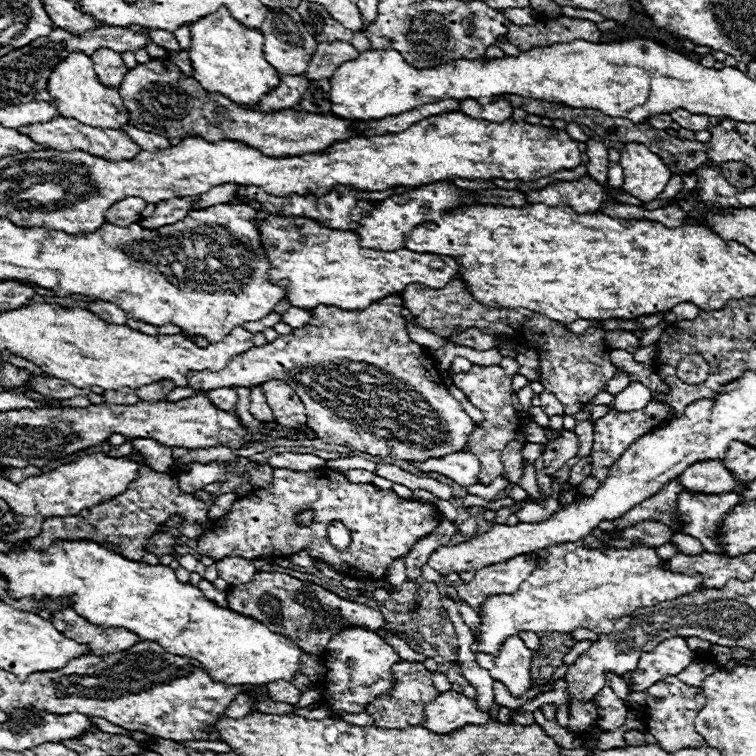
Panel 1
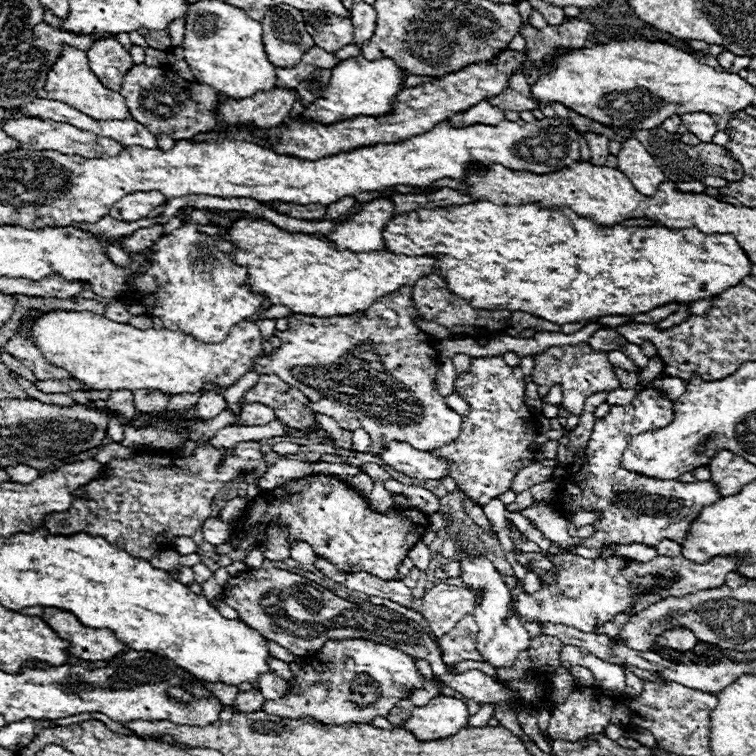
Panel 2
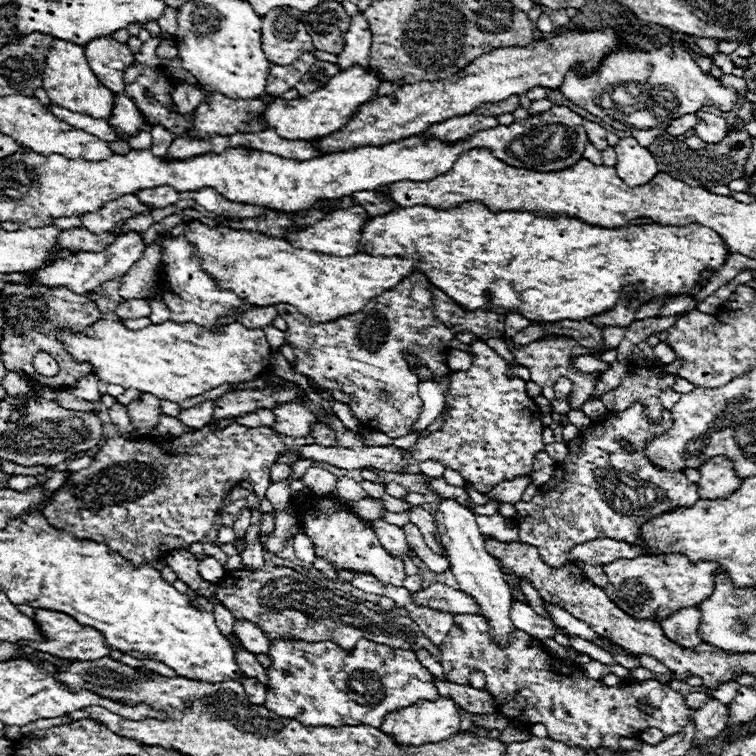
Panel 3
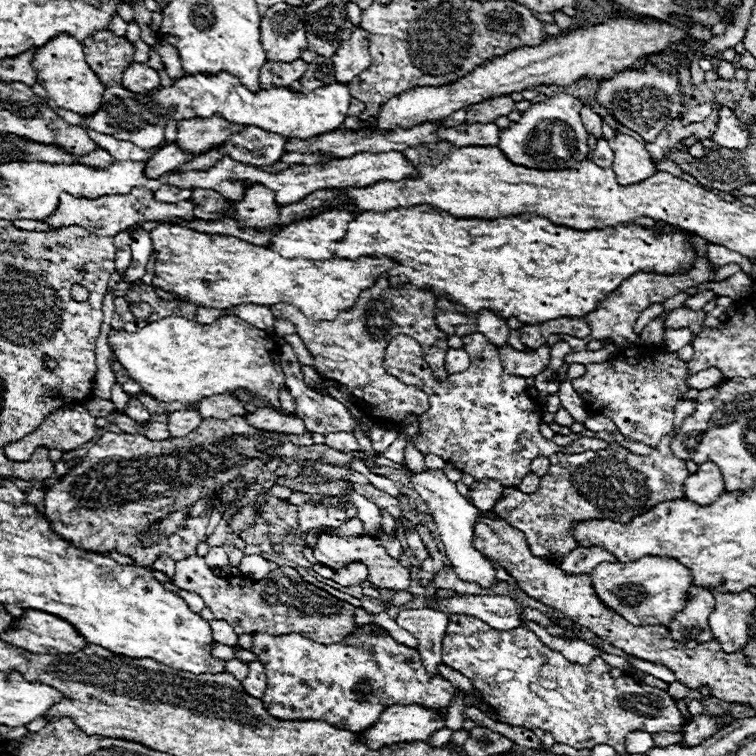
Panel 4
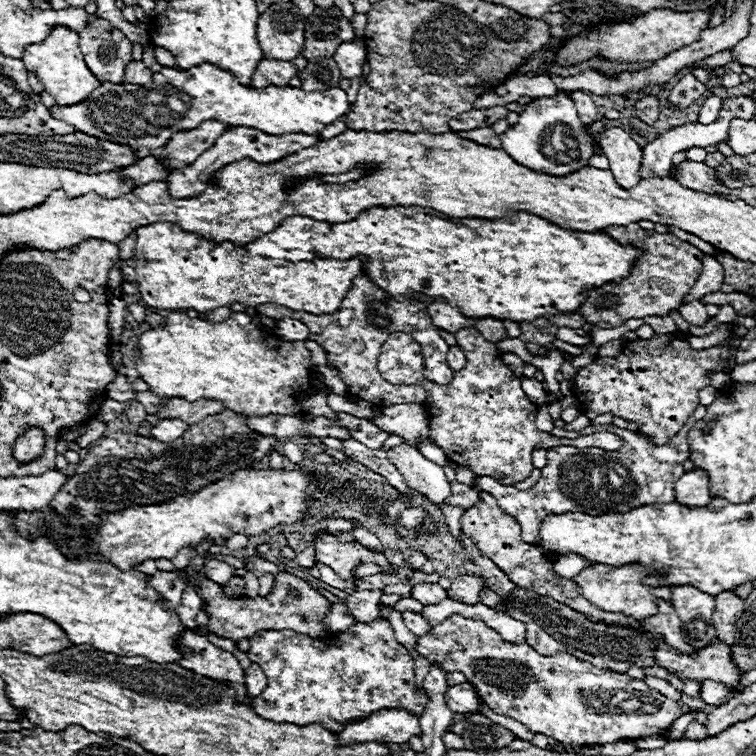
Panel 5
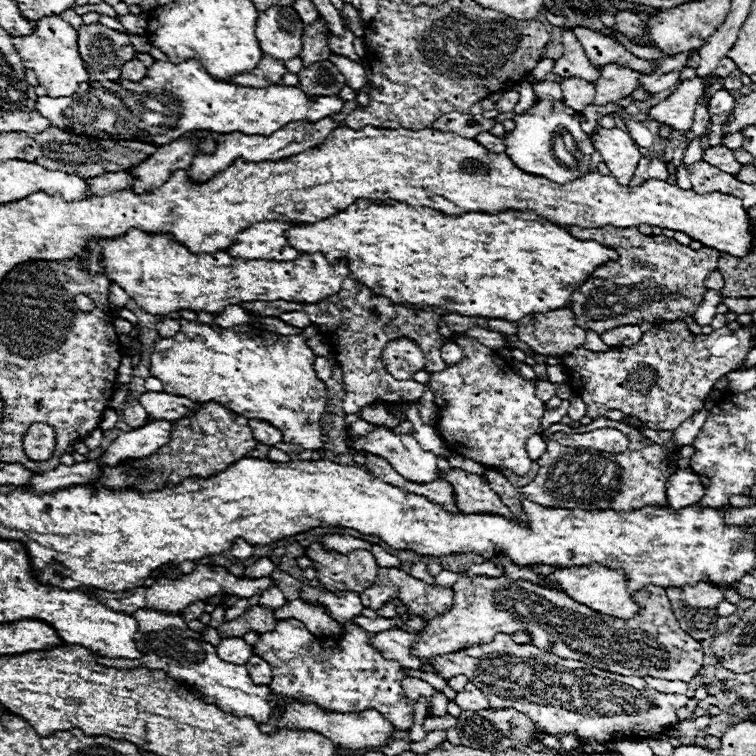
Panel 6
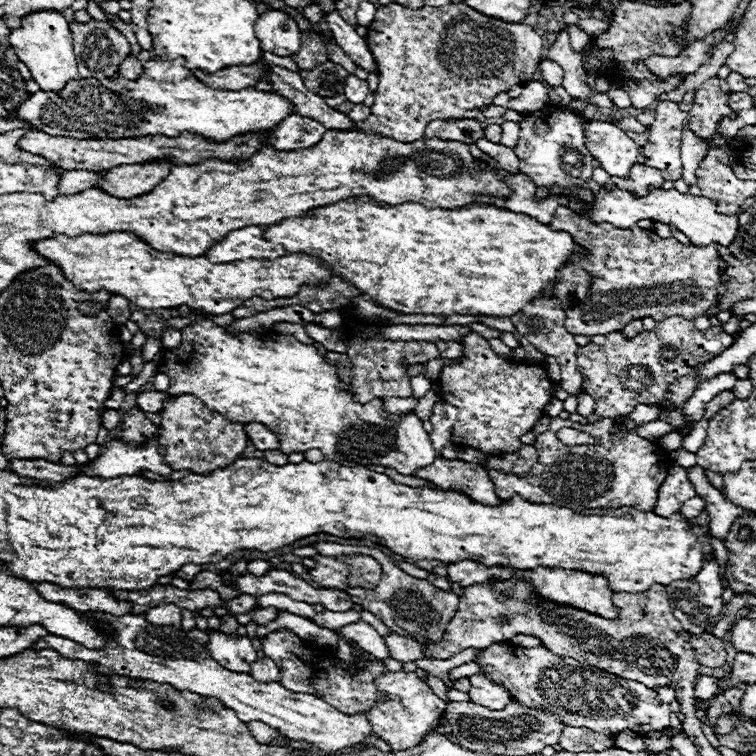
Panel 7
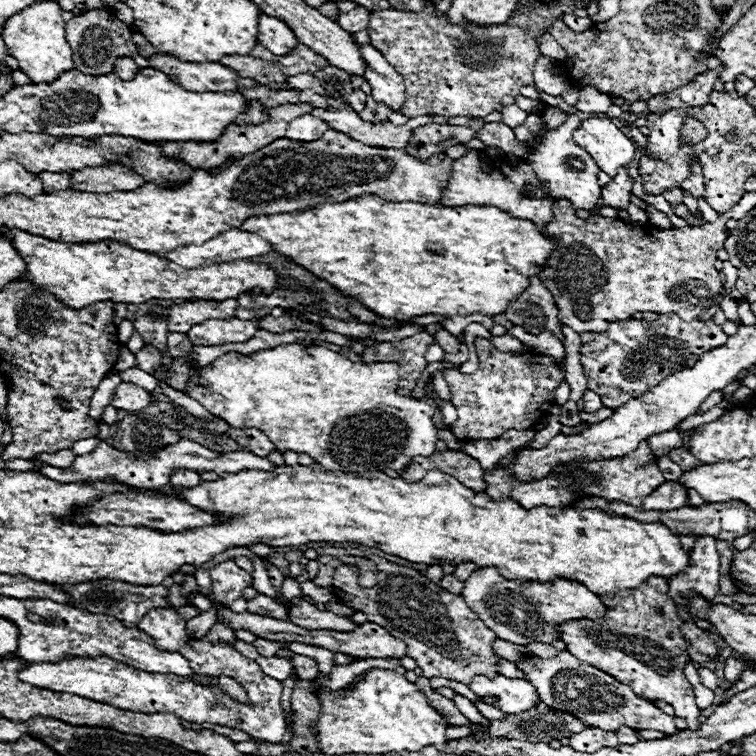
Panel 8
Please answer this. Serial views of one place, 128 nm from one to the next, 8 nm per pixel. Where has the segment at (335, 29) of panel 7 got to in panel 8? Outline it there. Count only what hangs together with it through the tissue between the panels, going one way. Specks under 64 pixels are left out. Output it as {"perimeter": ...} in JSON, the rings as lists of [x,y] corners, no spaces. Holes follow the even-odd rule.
{"perimeter":[[[360,46],[360,52],[366,60],[366,80],[372,86],[374,100],[390,106],[392,110],[400,110],[408,98],[402,76],[394,72],[394,68],[378,50],[374,50],[374,46]]]}

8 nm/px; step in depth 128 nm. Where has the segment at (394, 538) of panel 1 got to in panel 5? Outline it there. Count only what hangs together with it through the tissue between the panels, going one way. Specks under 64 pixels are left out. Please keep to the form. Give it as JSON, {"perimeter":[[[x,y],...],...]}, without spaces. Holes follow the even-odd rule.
{"perimeter":[[[324,534],[314,540],[314,552],[316,552],[316,562],[330,566],[342,580],[354,582],[354,568],[360,564],[374,562],[382,568],[388,568],[388,560],[384,554],[372,552],[364,548],[358,542],[338,542],[334,536]]]}

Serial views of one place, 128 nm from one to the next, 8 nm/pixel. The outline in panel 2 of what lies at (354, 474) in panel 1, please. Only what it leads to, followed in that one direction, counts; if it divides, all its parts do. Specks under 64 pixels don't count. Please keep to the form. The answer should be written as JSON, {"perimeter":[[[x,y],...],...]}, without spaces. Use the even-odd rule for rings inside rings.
{"perimeter":[[[360,472],[358,476],[354,476],[354,478],[350,480],[350,484],[352,484],[354,488],[358,488],[358,492],[362,492],[362,494],[368,494],[368,492],[372,490],[372,484],[374,484],[374,480],[372,480],[368,474]]]}

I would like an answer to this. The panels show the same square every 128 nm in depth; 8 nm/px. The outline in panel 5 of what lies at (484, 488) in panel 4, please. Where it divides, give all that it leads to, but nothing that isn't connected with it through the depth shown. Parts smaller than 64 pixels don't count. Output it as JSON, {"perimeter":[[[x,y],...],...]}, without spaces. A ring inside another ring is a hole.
{"perimeter":[[[450,482],[450,496],[446,498],[446,504],[454,504],[460,506],[464,510],[468,510],[470,506],[476,504],[478,500],[478,486],[470,486],[470,484],[460,484],[460,482]]]}

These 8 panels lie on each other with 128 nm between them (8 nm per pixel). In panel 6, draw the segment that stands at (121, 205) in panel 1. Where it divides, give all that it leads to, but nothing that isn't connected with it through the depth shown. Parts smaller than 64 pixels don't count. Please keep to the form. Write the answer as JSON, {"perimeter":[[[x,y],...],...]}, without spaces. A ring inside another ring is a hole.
{"perimeter":[[[328,116],[326,120],[318,120],[318,124],[310,124],[306,120],[294,122],[294,124],[286,124],[286,128],[280,128],[278,132],[270,134],[270,136],[248,136],[242,132],[234,132],[234,134],[220,134],[216,136],[218,140],[218,150],[214,154],[204,154],[204,156],[196,156],[192,166],[188,168],[188,174],[196,180],[196,182],[206,182],[208,178],[212,178],[216,172],[228,168],[236,158],[242,158],[246,162],[262,162],[262,160],[280,160],[280,158],[288,158],[288,156],[296,156],[304,150],[310,150],[318,144],[322,144],[326,140],[326,136],[330,136],[332,130],[336,130],[338,126],[342,126],[342,120],[334,120]]]}

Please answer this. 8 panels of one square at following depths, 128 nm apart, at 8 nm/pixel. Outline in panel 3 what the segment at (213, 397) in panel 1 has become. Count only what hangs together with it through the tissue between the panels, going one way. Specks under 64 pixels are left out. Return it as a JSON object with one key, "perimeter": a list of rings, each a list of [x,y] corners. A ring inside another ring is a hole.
{"perimeter":[[[202,402],[194,408],[182,410],[176,418],[182,420],[182,424],[186,424],[188,428],[202,428],[212,420],[212,412],[214,412],[214,402]]]}

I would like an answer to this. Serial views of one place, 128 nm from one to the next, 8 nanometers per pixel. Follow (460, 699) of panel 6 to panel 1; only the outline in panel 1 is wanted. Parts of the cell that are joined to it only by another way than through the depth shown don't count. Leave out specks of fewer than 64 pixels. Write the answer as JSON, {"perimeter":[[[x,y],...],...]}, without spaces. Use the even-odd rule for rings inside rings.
{"perimeter":[[[346,628],[330,638],[322,660],[326,666],[322,704],[332,708],[334,718],[342,718],[342,714],[362,714],[366,704],[390,694],[394,686],[392,666],[400,662],[400,656],[378,634],[364,628]]]}

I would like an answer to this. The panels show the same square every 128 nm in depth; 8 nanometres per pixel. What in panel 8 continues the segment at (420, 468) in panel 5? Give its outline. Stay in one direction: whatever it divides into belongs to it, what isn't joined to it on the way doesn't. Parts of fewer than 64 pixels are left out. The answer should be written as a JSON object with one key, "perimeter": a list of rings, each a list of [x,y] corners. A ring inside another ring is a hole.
{"perimeter":[[[282,344],[252,356],[226,352],[214,360],[212,368],[206,366],[198,376],[192,376],[184,392],[234,428],[262,428],[280,452],[306,452],[316,464],[346,474],[364,470],[384,472],[386,468],[406,468],[414,456],[430,456],[438,440],[432,422],[438,402],[432,396],[416,398],[414,390],[406,396],[398,394],[398,370],[400,366],[394,362],[352,362],[326,346],[304,348],[302,344]]]}

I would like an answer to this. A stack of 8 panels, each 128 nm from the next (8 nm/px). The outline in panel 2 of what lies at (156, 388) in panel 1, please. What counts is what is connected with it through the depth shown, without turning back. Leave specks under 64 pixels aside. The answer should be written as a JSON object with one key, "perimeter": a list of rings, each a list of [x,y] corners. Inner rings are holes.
{"perimeter":[[[132,392],[132,398],[134,398],[134,408],[146,416],[162,414],[170,400],[170,396],[162,392]]]}

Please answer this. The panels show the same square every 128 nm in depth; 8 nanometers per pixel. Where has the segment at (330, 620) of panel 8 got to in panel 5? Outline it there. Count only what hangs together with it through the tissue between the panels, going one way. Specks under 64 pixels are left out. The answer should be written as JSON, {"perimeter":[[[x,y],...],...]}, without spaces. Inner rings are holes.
{"perimeter":[[[460,614],[446,618],[442,624],[434,626],[426,636],[418,638],[416,652],[430,662],[438,662],[444,672],[454,674],[462,672],[470,684],[482,694],[482,700],[488,708],[492,708],[500,716],[514,718],[526,724],[532,732],[554,738],[562,744],[610,744],[622,738],[642,738],[662,734],[672,722],[690,712],[684,702],[674,702],[660,692],[646,686],[642,680],[630,678],[628,674],[620,674],[614,670],[600,670],[590,662],[582,662],[570,654],[542,656],[528,644],[512,644],[506,642],[496,630],[486,626],[482,620],[470,620]],[[510,664],[510,684],[498,684],[500,670],[498,666]]]}

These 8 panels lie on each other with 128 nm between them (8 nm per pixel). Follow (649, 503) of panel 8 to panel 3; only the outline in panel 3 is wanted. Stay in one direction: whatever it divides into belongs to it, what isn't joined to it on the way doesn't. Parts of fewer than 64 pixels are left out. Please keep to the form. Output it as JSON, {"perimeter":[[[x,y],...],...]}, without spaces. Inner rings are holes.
{"perimeter":[[[724,456],[710,458],[698,470],[700,470],[700,480],[696,482],[698,484],[698,494],[704,500],[726,498],[732,492],[736,492],[742,484],[742,480],[734,474],[732,462]]]}

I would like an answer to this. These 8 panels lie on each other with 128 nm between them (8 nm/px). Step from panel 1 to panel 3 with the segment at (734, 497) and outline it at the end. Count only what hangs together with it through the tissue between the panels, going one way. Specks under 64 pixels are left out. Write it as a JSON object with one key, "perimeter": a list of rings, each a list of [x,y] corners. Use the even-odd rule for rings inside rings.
{"perimeter":[[[642,404],[630,406],[626,412],[620,412],[616,416],[608,414],[602,422],[592,424],[590,428],[580,432],[580,448],[578,448],[578,438],[566,442],[568,446],[568,458],[558,462],[554,468],[552,478],[538,488],[538,494],[530,502],[516,502],[516,516],[512,518],[518,532],[520,540],[536,546],[538,554],[546,564],[552,568],[562,568],[568,562],[568,552],[584,542],[596,540],[596,538],[612,538],[612,540],[626,540],[626,542],[638,542],[638,528],[652,516],[658,516],[662,512],[668,512],[676,506],[694,506],[700,496],[698,496],[698,486],[686,478],[684,472],[664,472],[656,464],[650,464],[650,460],[644,454],[644,444],[646,440],[652,440],[654,436],[662,436],[668,428],[672,426],[670,412],[664,414],[662,426],[648,424],[646,416],[642,414]],[[616,438],[626,438],[632,444],[636,444],[638,452],[628,454]]]}

